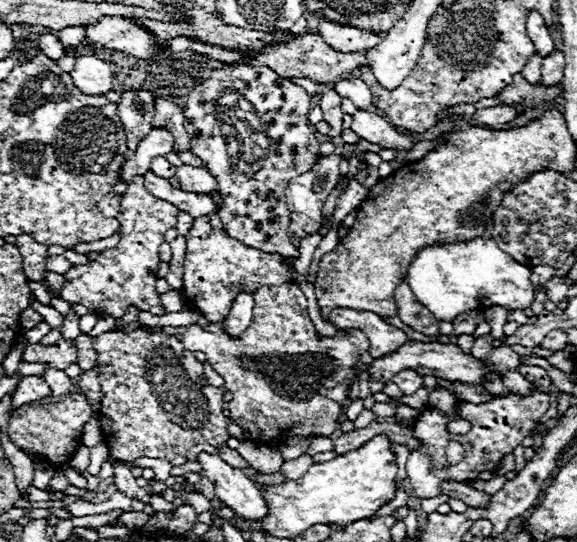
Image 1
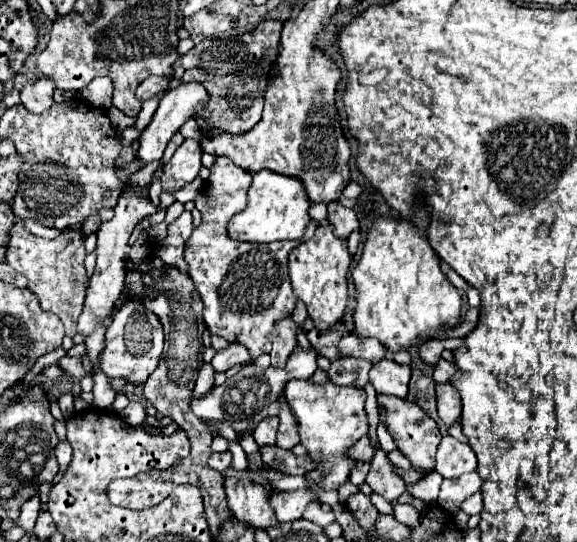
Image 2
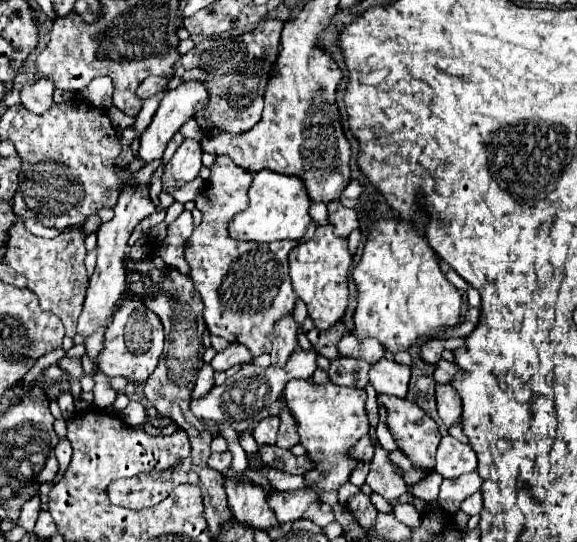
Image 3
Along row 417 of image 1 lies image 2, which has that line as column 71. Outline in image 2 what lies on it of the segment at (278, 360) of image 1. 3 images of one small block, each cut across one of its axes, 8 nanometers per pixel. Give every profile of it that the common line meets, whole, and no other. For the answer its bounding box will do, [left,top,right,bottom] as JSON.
[4,220,88,338]

